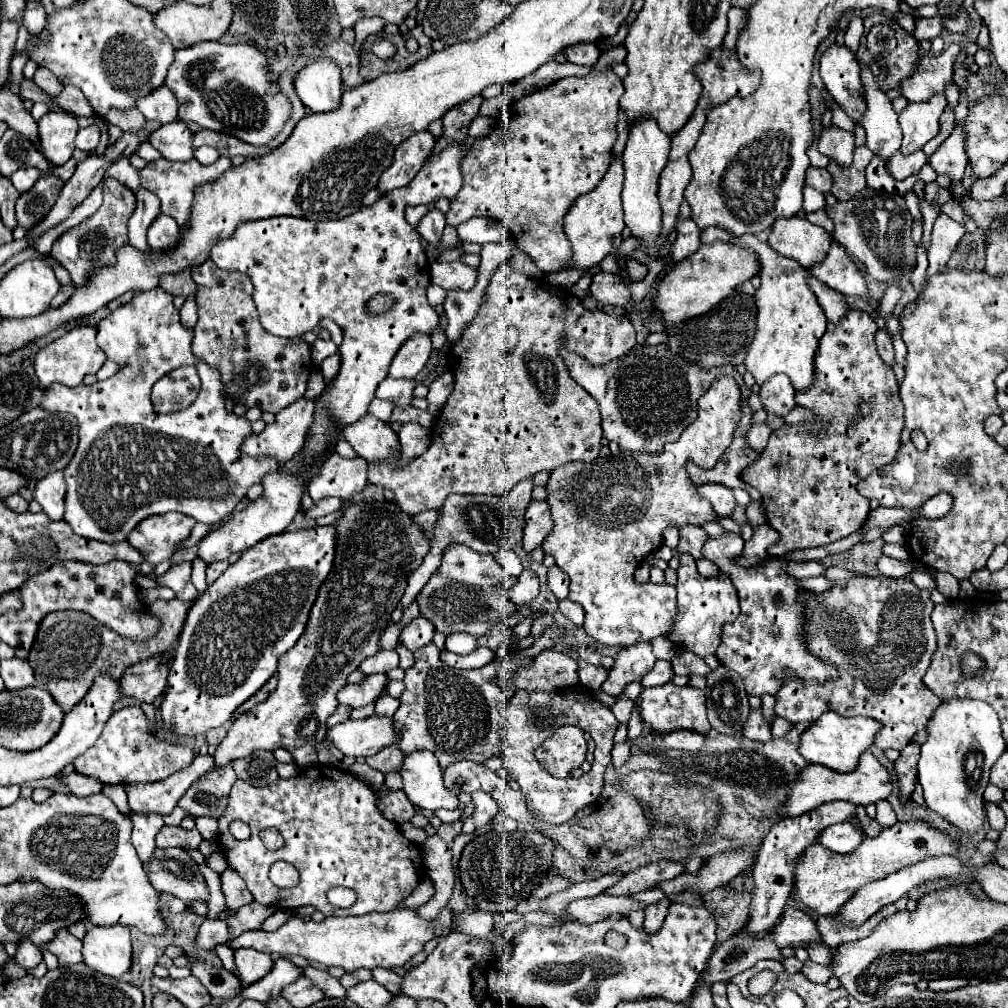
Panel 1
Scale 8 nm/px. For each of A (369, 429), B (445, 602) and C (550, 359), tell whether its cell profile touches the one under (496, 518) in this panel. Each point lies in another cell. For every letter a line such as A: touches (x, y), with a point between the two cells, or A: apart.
A: apart
B: touches (441, 560)
C: touches (471, 494)

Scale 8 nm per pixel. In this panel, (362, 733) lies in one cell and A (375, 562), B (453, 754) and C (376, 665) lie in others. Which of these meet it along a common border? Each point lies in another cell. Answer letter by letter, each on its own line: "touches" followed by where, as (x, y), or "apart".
A: touches (319, 741)
B: touches (394, 731)
C: apart

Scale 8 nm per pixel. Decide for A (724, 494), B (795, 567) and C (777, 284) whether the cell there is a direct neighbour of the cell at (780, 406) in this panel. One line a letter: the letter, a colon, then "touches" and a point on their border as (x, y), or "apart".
A: apart
B: apart
C: touches (783, 374)

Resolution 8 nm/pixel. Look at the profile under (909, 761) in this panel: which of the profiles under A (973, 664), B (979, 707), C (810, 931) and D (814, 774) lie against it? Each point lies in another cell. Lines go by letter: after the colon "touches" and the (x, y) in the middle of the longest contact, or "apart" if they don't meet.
A: apart
B: touches (916, 763)
C: apart
D: touches (894, 780)

